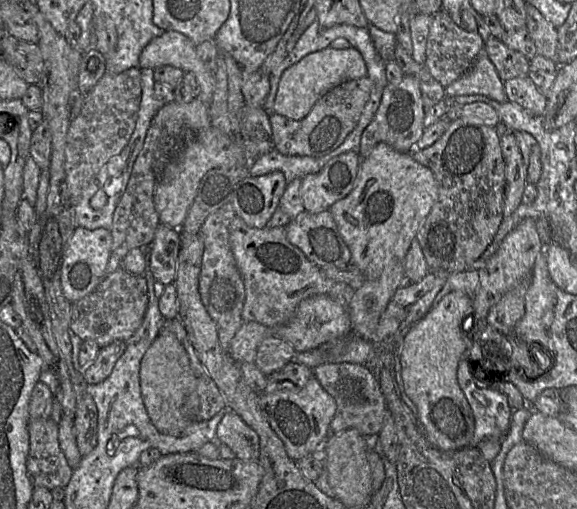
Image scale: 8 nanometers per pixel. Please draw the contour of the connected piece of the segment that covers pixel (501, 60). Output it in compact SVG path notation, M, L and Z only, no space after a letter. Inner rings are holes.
M486 40L484 51L503 81L517 77L527 77L531 59L510 49L501 40Z

